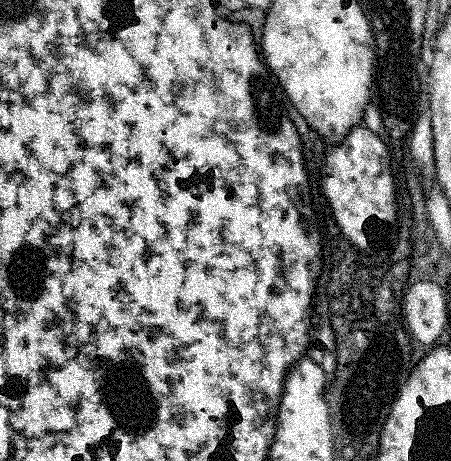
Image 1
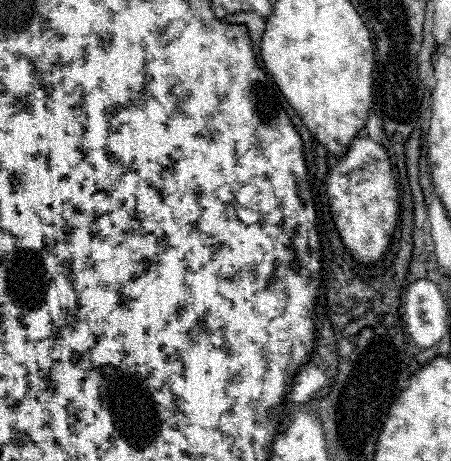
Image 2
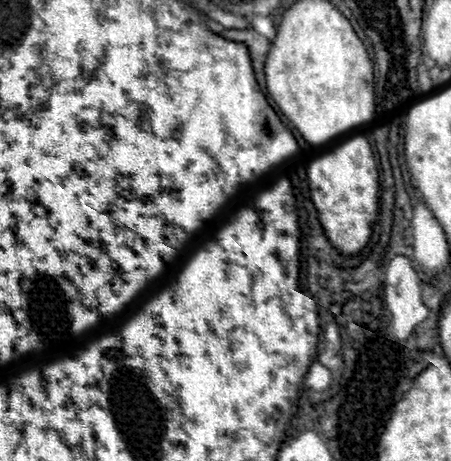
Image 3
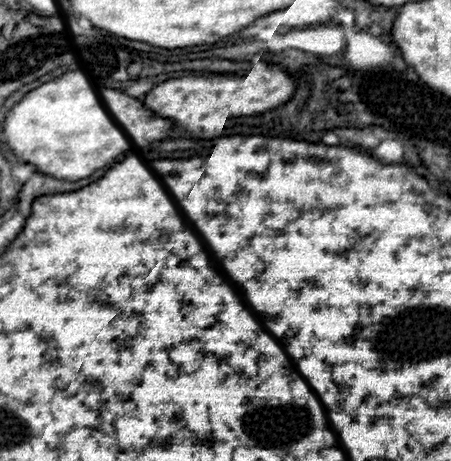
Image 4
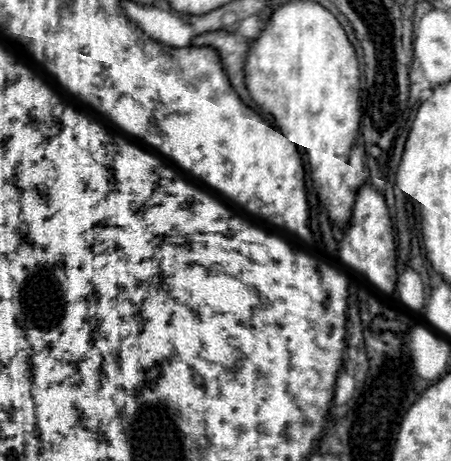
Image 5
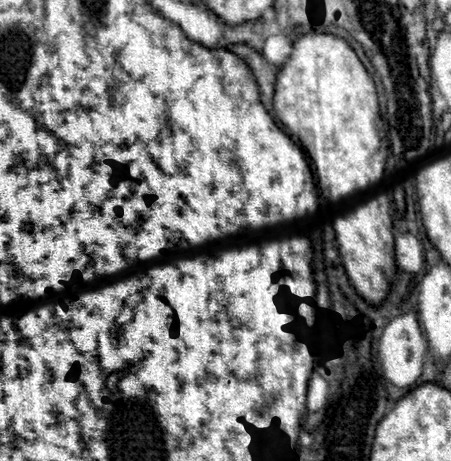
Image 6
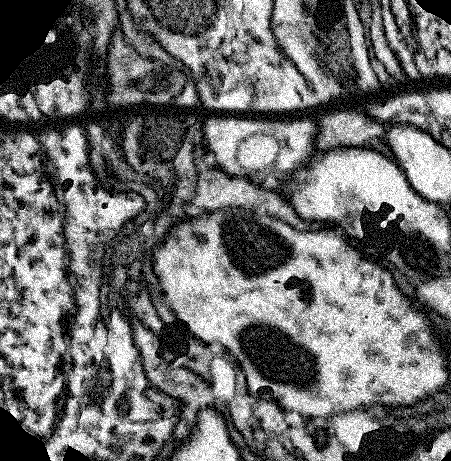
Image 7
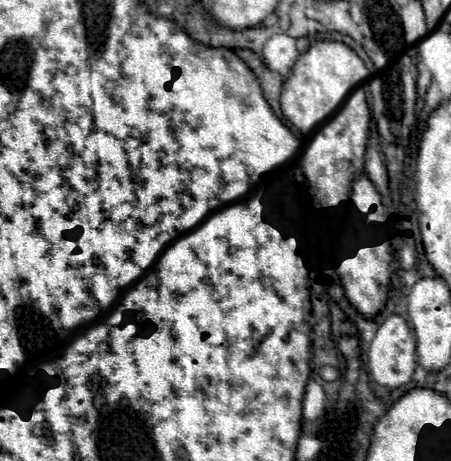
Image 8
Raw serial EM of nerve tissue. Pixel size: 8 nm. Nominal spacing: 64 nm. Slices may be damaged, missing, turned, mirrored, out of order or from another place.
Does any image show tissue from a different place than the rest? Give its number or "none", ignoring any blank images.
7

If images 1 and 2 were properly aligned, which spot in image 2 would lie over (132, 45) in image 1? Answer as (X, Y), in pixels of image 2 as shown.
(132, 45)

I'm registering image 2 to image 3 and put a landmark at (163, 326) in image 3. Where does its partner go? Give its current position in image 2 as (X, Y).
(167, 344)

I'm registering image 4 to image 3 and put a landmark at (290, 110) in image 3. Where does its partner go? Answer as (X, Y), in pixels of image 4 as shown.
(100, 159)

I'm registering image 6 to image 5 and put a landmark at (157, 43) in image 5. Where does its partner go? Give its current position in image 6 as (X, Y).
(198, 38)

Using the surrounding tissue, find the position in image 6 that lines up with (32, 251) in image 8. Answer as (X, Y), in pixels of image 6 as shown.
(28, 257)

